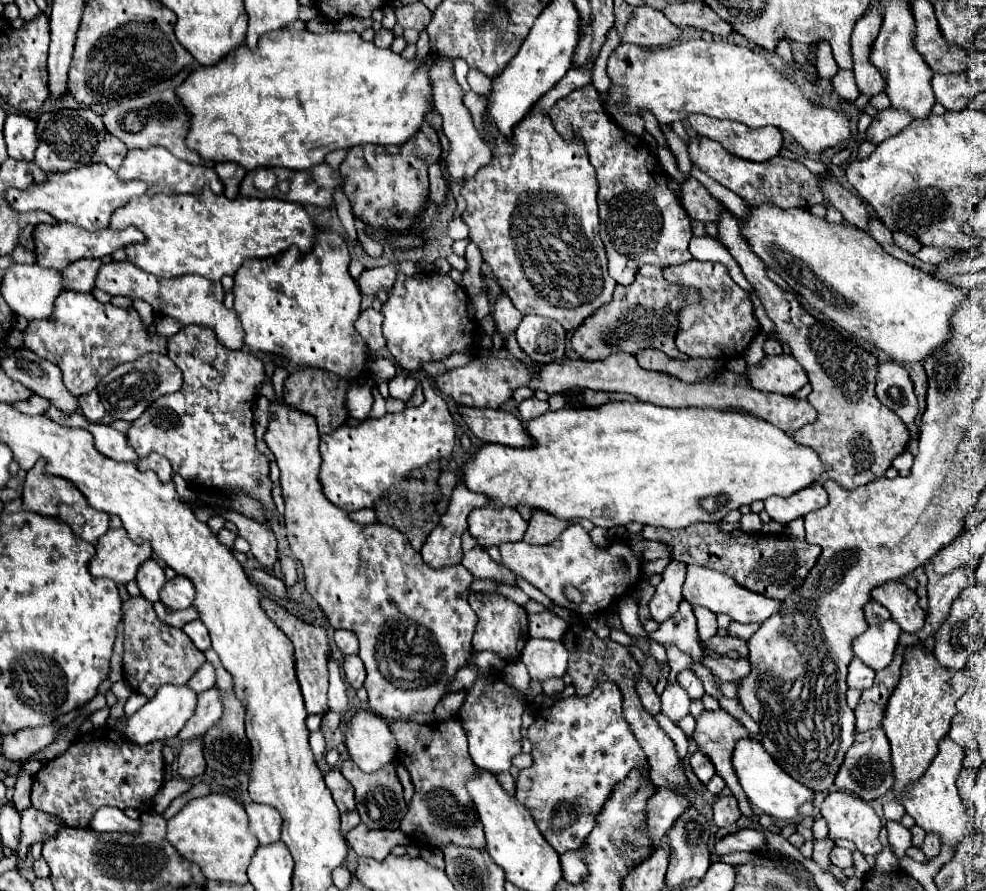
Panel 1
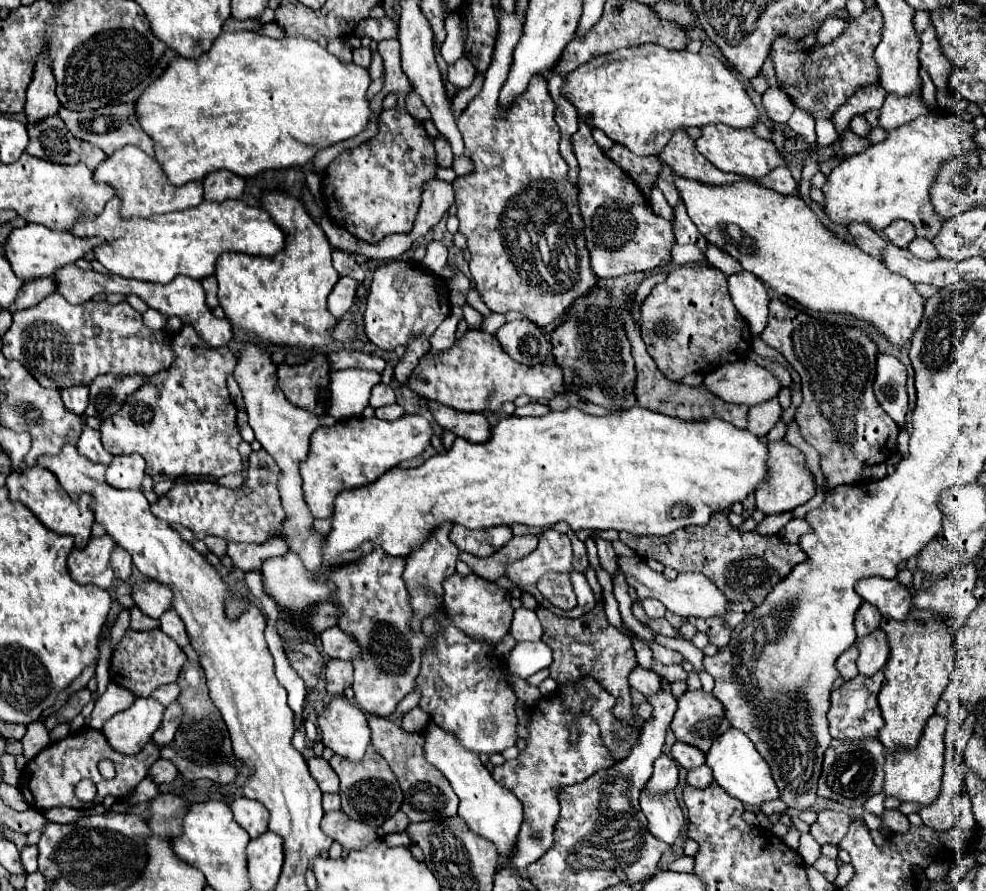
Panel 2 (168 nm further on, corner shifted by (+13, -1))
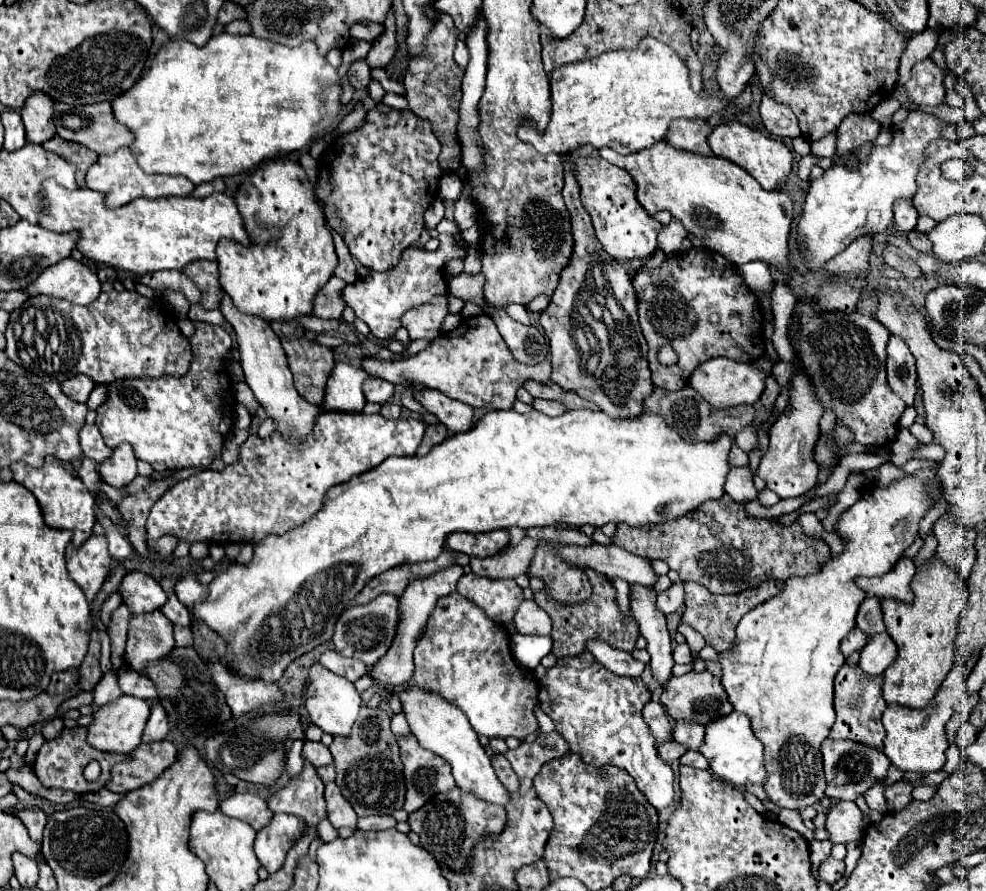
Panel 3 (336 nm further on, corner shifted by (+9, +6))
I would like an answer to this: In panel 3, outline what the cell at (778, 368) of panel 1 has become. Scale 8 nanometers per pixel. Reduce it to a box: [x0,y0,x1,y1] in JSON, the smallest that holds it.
[689,357,765,407]

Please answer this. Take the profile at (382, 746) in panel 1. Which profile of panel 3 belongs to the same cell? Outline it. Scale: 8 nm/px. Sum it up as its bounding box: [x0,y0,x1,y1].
[305,663,361,737]

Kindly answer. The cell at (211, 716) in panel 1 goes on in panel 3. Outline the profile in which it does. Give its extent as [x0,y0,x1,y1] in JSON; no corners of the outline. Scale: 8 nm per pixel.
[143,703,169,743]

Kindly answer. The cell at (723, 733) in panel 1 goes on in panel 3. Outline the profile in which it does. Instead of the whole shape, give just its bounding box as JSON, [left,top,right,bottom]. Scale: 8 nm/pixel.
[661,671,733,725]

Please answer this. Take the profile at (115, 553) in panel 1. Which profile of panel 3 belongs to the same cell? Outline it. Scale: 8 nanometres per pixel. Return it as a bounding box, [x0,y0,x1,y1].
[65,535,111,601]

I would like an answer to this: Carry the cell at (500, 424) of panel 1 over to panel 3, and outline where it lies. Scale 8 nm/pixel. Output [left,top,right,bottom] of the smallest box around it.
[415,389,475,433]

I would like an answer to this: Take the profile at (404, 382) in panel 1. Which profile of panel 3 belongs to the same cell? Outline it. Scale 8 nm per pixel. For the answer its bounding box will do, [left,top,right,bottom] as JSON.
[363,377,395,405]

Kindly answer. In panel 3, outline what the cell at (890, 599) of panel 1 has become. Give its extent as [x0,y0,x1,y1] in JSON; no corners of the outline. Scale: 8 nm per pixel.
[855,557,917,603]

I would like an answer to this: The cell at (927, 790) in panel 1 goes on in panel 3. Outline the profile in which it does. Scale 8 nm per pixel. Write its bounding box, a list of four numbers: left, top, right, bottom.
[883,687,957,775]

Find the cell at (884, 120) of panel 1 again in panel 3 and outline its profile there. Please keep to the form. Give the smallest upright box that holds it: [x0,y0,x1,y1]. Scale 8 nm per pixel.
[903,59,945,107]

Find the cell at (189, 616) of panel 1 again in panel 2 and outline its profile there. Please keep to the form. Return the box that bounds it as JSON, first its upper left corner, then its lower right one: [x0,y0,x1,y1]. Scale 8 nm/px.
[129,606,159,630]

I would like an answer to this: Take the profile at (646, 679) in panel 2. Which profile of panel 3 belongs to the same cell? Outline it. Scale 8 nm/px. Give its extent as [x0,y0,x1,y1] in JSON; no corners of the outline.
[587,641,645,677]

